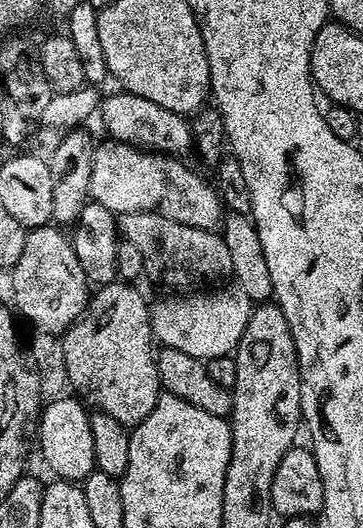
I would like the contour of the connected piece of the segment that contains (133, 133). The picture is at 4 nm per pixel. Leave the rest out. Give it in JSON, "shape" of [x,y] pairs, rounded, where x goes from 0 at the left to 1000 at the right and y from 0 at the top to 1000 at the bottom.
{"shape":[[[353,174],[311,178],[275,195],[273,223],[289,229],[300,244],[298,259],[317,269],[372,277],[383,284],[408,284],[468,295],[510,295],[534,282],[532,248],[523,233],[507,222],[394,182],[372,182]]]}

